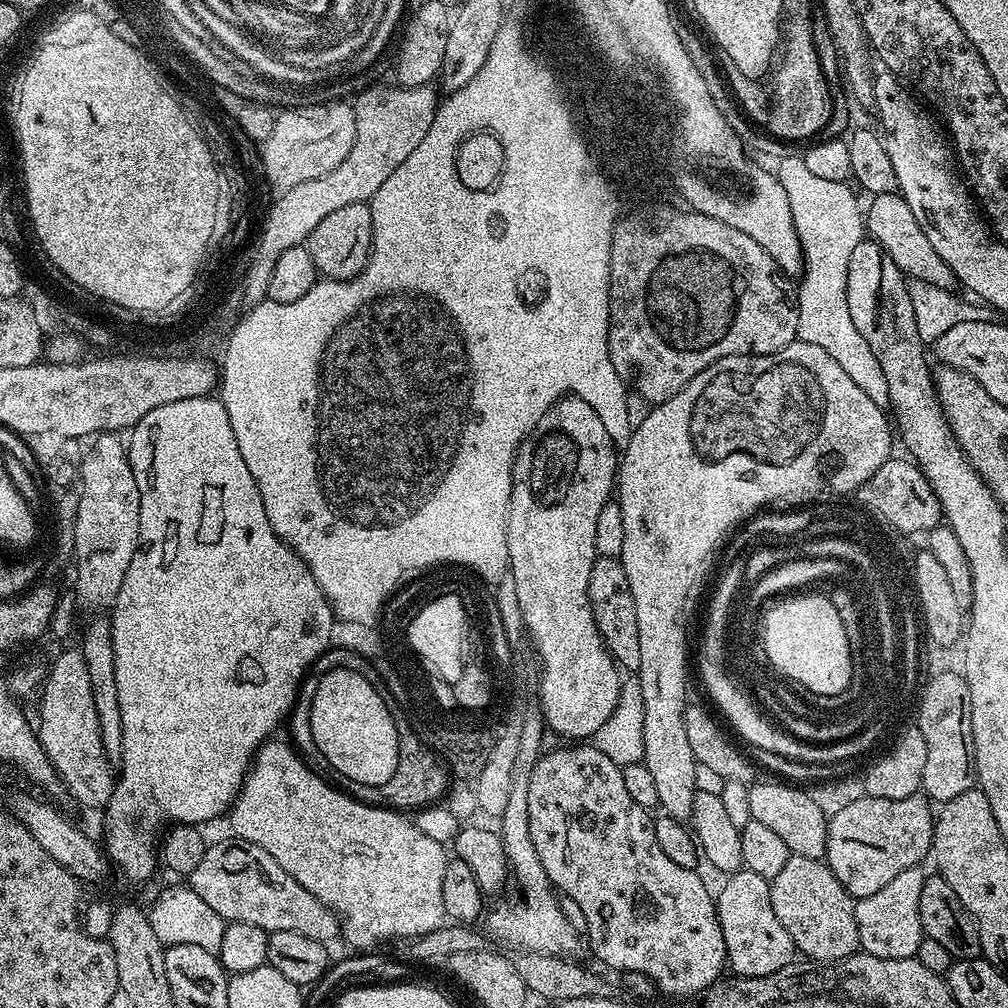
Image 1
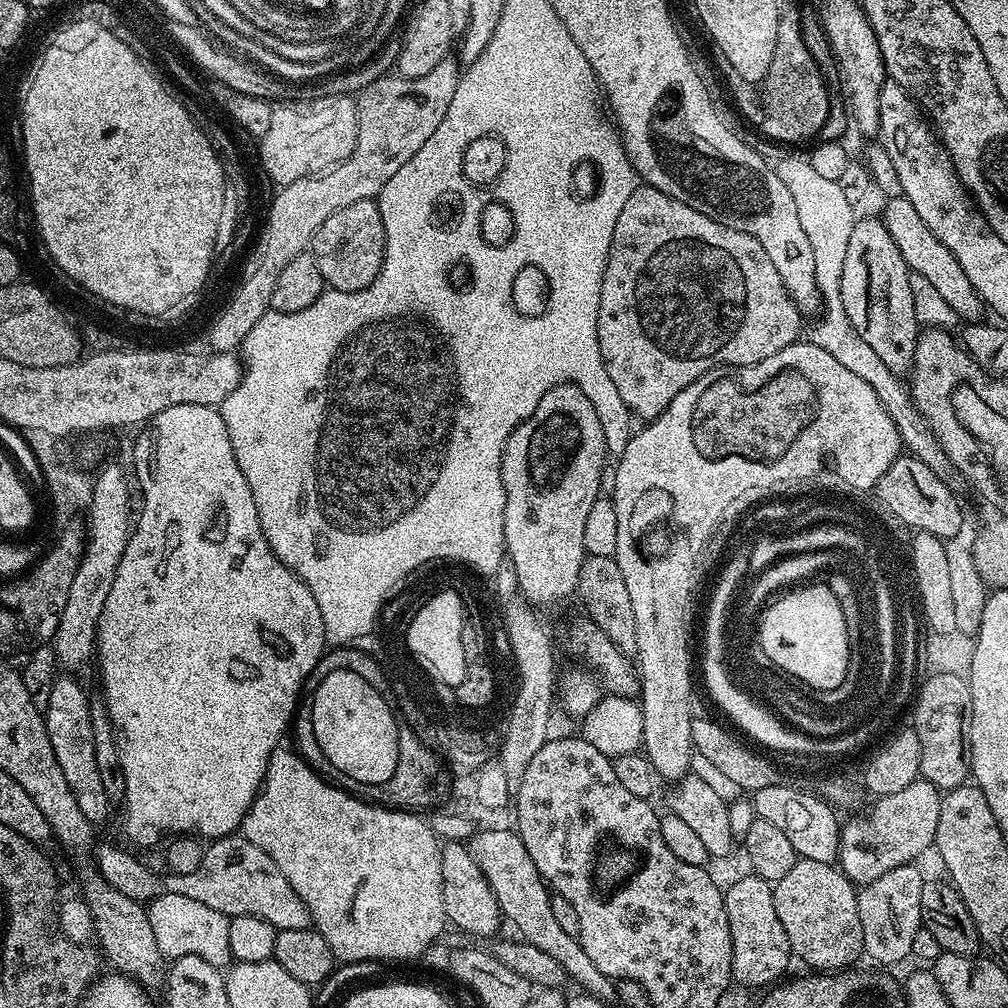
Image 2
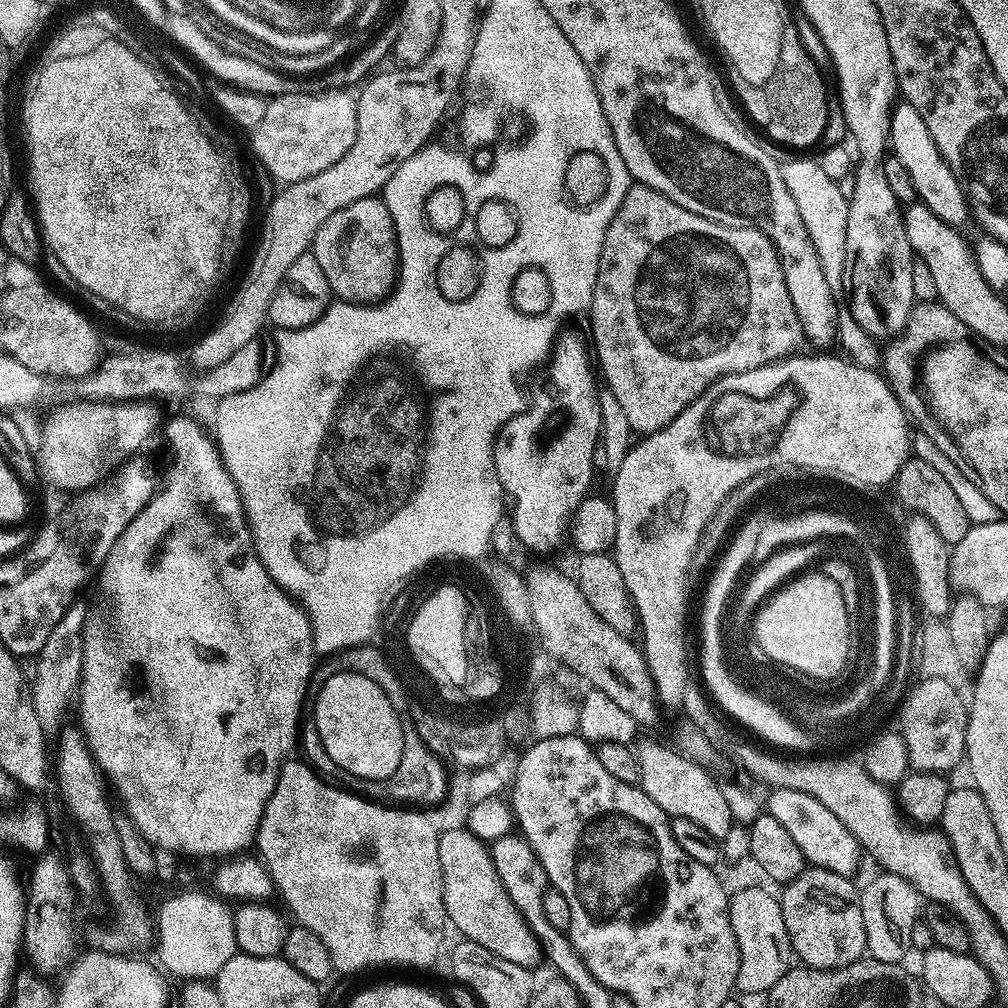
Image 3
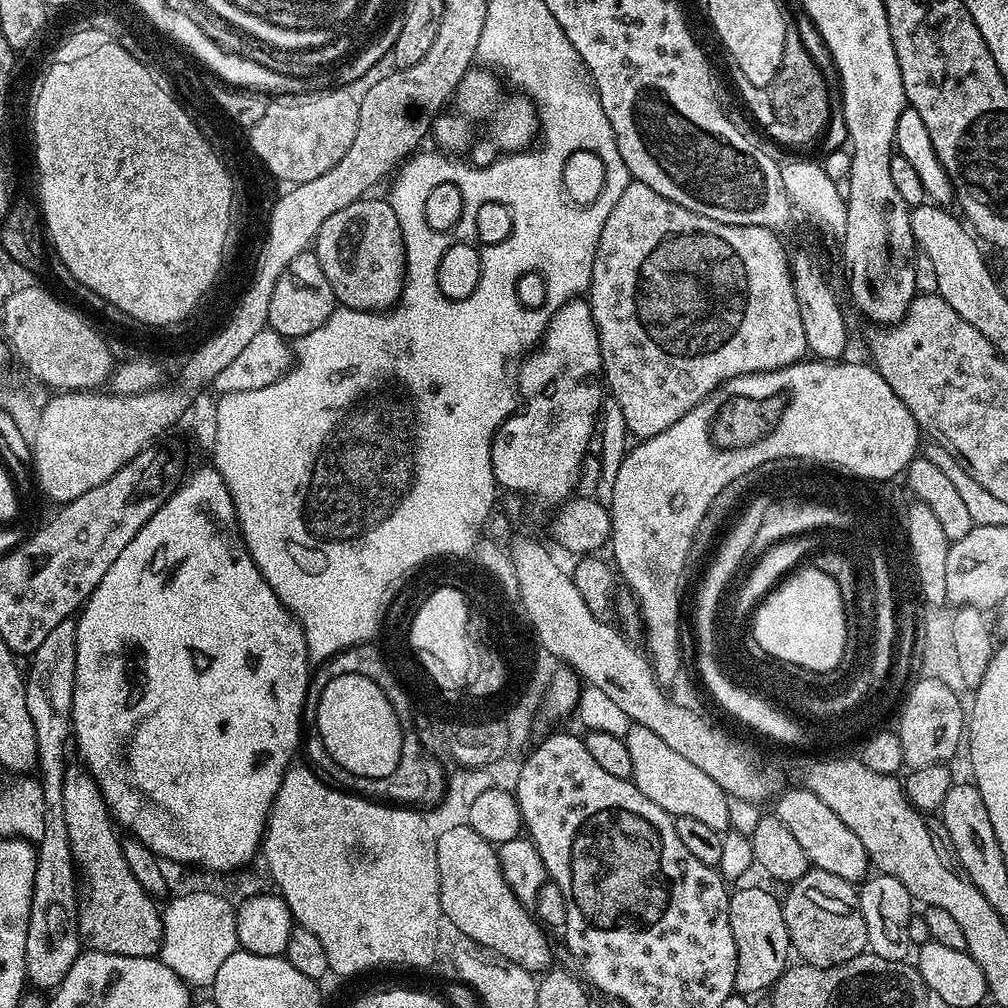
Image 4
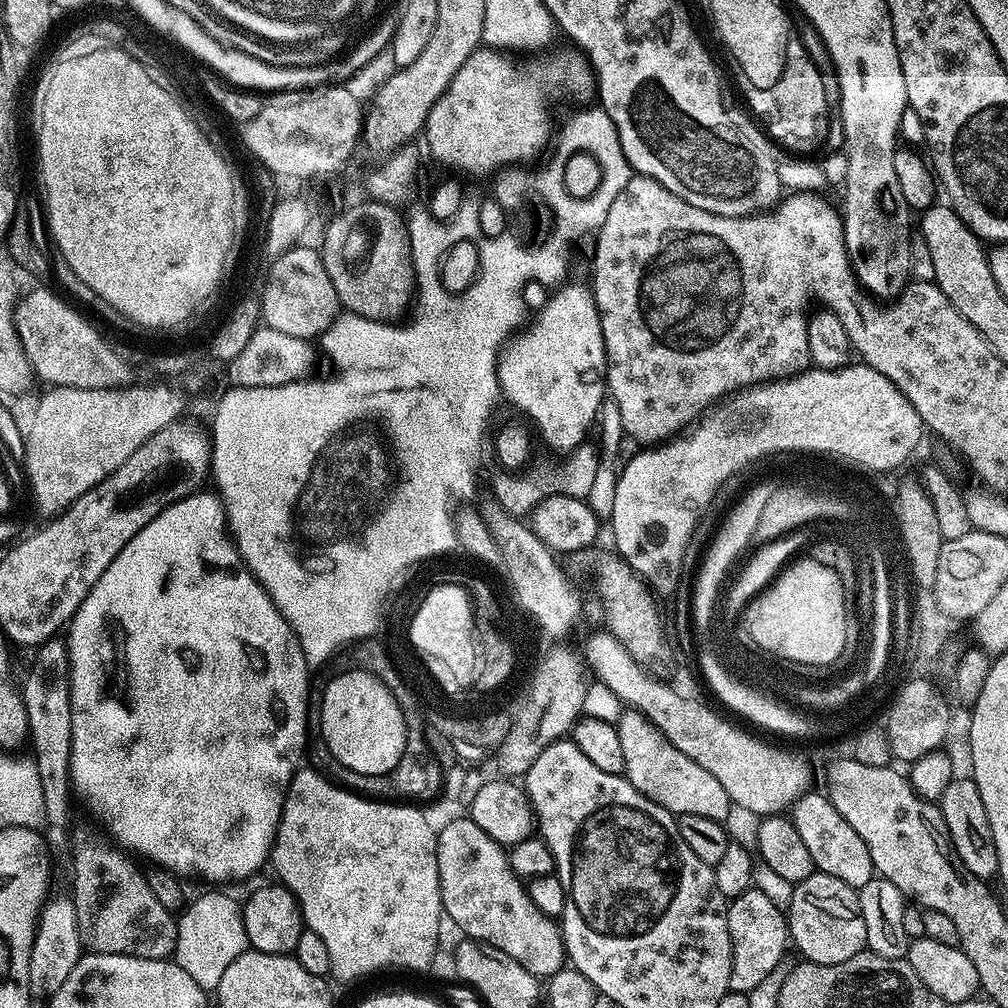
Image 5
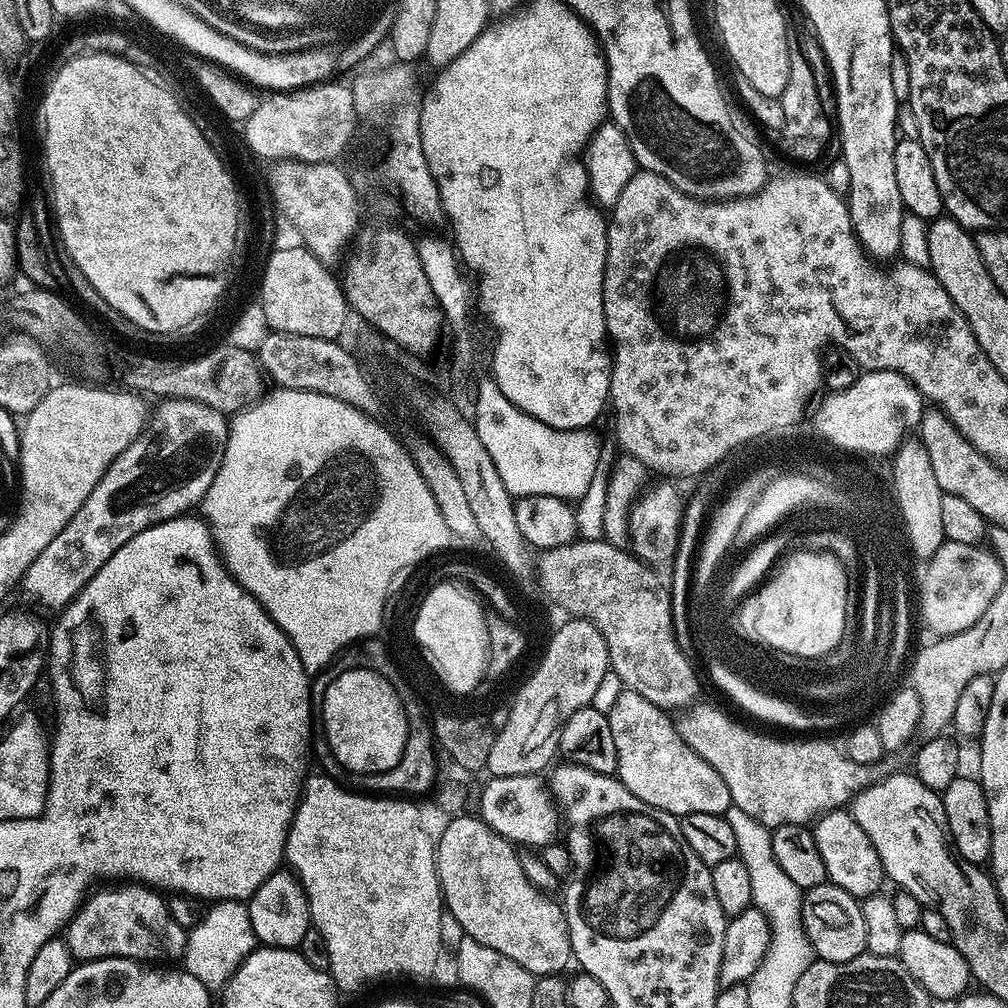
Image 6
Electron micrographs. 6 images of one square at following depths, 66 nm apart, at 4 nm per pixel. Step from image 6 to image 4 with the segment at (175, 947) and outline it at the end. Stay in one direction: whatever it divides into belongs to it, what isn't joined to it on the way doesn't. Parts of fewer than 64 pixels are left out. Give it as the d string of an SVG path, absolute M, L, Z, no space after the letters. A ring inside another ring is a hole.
M72 766L65 767L64 769L64 789L62 790L62 802L64 803L64 817L66 818L66 826L68 827L68 842L72 846L72 859L75 867L78 869L79 875L82 877L82 888L88 893L83 893L82 903L78 908L78 923L80 925L80 939L85 945L93 952L105 952L106 954L118 954L119 956L133 956L134 958L146 958L147 956L156 958L160 955L160 947L164 944L164 917L161 909L156 909L157 901L148 895L142 885L138 882L138 878L134 878L134 874L130 870L130 866L124 857L124 845L121 837L116 837L118 833L117 825L112 819L112 815L108 807L104 805L104 799L100 797L100 790L96 787L95 783L90 779L87 771L83 767Z

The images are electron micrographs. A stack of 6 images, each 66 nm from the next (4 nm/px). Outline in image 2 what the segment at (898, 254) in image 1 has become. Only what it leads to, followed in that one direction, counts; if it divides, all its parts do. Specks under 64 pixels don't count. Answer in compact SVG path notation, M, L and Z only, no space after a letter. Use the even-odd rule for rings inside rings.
M904 195L893 196L885 204L888 205L882 213L884 225L890 238L894 238L894 246L898 246L898 254L902 254L909 273L917 272L922 274L922 278L928 279L934 286L934 290L938 290L938 295L946 298L950 310L954 310L961 321L979 321L983 317L980 315L983 314L986 304L976 295L974 286L970 286L970 278L966 278L966 270L962 270L958 258L954 258L954 254L950 254L948 247L938 238L934 238L934 234L930 234L930 226L922 222L918 210L910 206L910 202Z

